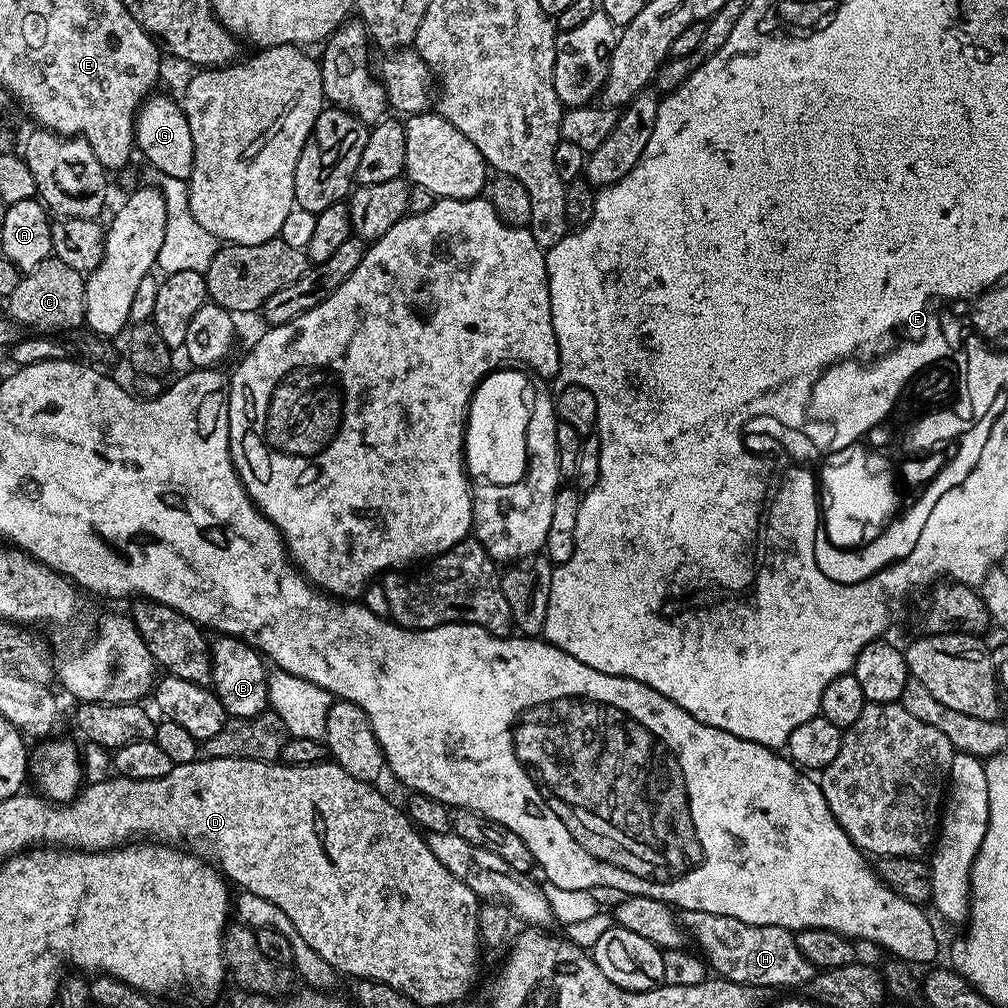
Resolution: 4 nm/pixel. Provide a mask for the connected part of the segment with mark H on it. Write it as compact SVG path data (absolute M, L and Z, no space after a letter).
M684 912L685 933L696 939L703 959L717 977L749 984L752 988L796 988L807 985L817 969L798 950L795 935L789 929L765 924L747 924L733 916L719 916L709 912Z

